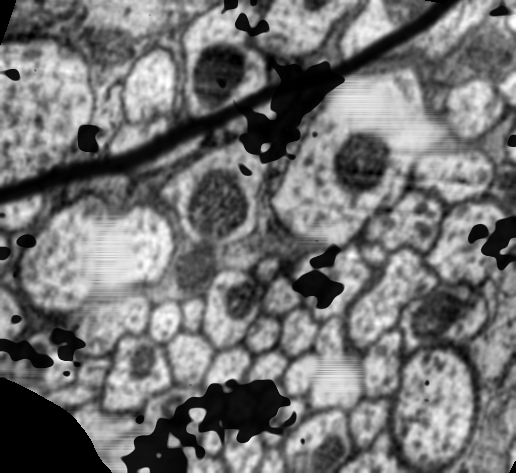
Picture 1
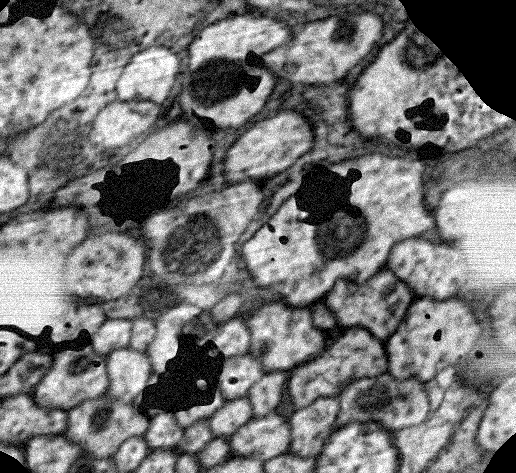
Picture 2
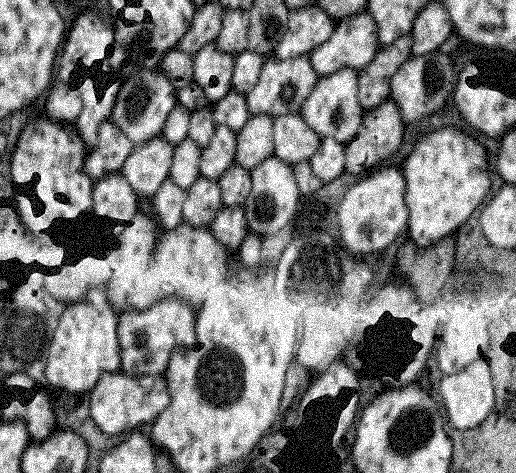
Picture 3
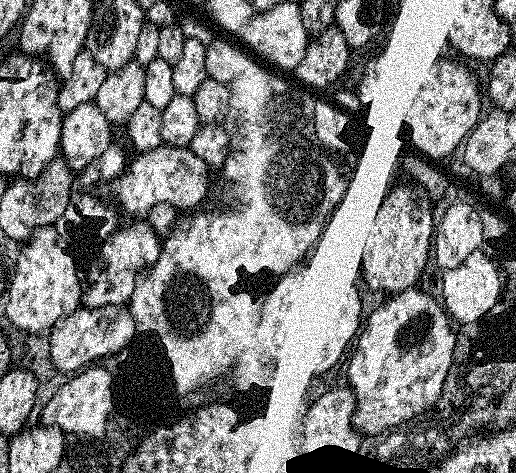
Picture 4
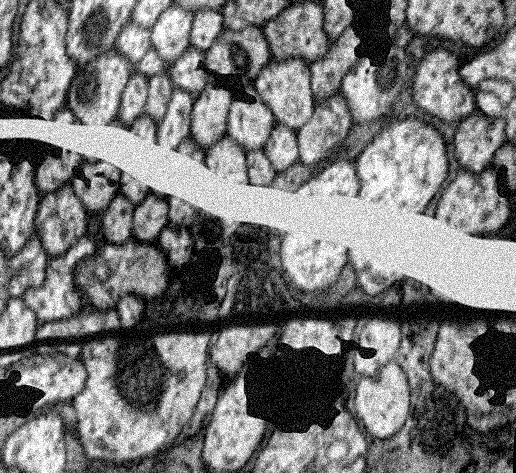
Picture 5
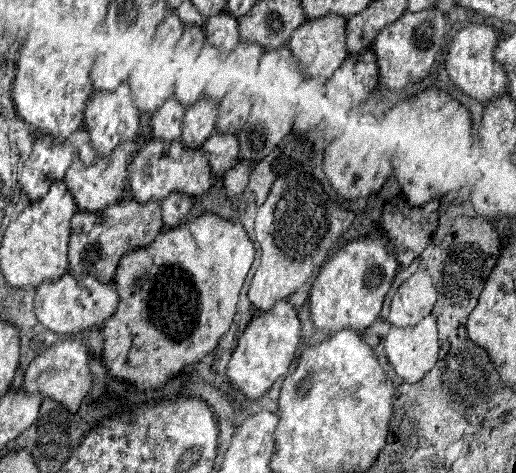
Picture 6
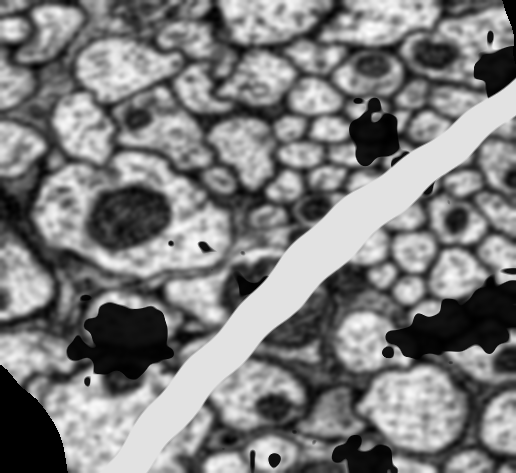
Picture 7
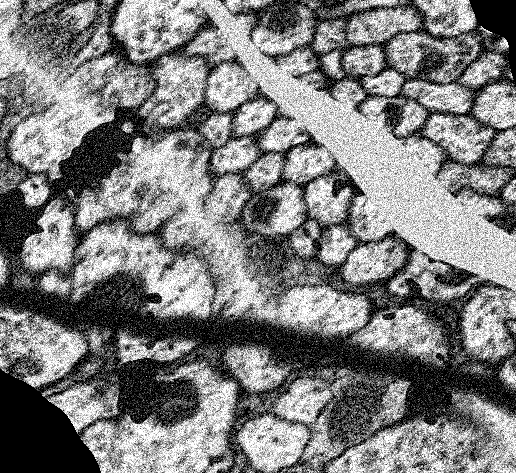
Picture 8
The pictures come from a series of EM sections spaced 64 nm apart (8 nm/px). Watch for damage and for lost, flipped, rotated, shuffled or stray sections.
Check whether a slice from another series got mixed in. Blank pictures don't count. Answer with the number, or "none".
none

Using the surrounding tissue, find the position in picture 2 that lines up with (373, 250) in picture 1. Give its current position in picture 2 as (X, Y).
(330, 319)

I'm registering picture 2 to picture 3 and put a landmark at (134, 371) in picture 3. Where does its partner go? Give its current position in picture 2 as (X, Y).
(409, 287)

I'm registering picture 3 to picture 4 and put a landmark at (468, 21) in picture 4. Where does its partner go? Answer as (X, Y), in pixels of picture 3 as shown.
(477, 97)

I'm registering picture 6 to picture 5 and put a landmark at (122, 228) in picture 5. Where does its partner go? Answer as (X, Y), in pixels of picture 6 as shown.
(173, 128)

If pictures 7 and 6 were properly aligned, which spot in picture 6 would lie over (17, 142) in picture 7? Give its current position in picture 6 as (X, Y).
(59, 368)

